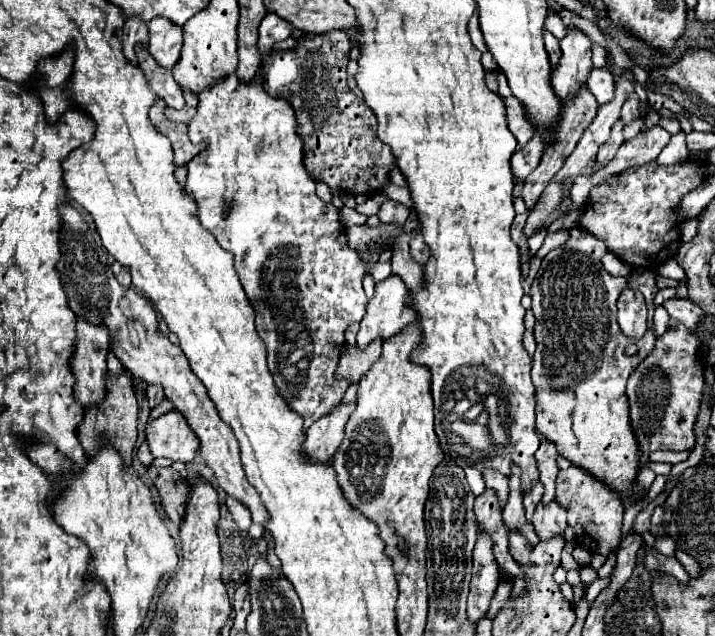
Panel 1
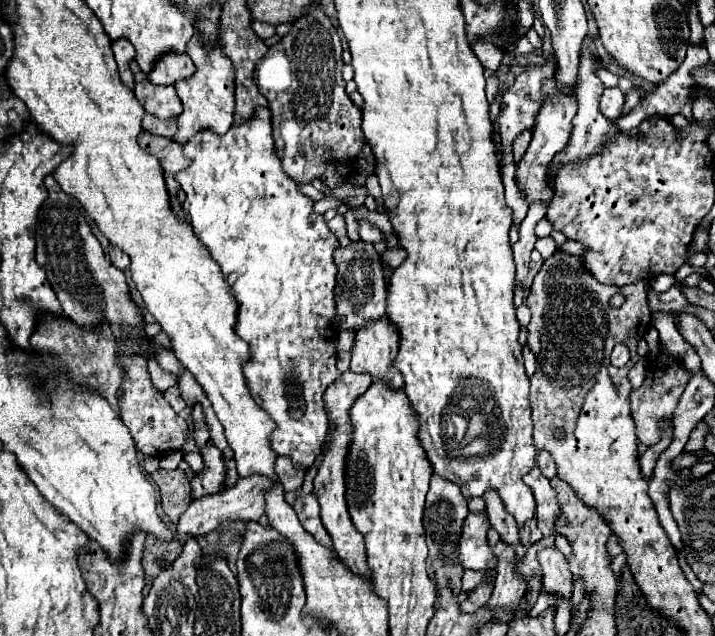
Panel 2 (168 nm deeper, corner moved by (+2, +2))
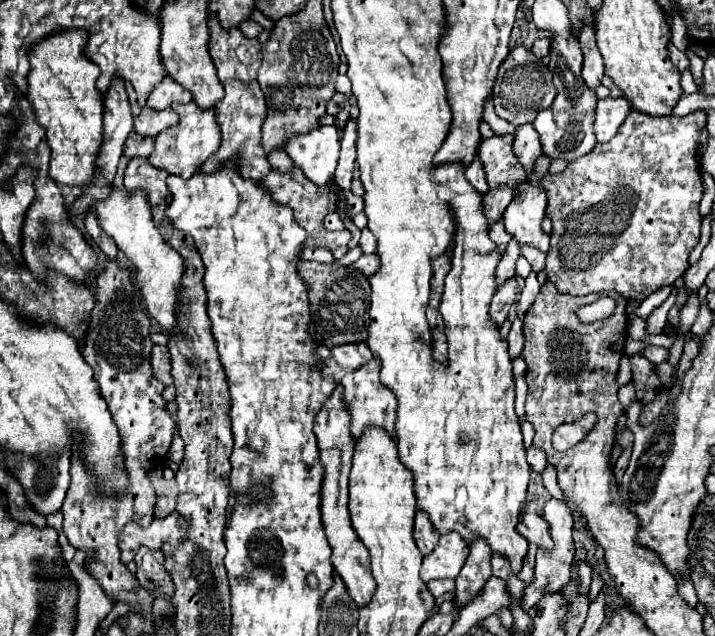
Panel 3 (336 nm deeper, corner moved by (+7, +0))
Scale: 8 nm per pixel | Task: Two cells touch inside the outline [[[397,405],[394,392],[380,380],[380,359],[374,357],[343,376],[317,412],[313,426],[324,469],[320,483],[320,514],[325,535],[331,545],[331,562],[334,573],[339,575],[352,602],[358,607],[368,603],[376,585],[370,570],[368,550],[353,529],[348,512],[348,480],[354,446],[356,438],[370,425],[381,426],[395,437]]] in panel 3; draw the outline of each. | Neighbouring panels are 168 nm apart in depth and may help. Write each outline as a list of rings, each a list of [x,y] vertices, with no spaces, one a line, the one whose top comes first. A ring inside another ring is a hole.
[[[371,358],[360,368],[345,374],[340,383],[344,388],[344,401],[351,414],[351,434],[359,438],[365,427],[370,425],[381,426],[395,437],[395,422],[397,410],[397,397],[391,388],[388,388],[380,380],[380,359]]]
[[[338,383],[335,386],[327,401],[323,403],[323,407],[317,412],[313,432],[324,469],[320,483],[320,514],[325,535],[331,545],[332,566],[334,573],[339,575],[340,581],[343,581],[352,602],[361,607],[371,599],[376,585],[370,570],[368,550],[353,529],[348,512],[348,480],[356,438],[351,434],[351,414],[344,401],[343,384]]]

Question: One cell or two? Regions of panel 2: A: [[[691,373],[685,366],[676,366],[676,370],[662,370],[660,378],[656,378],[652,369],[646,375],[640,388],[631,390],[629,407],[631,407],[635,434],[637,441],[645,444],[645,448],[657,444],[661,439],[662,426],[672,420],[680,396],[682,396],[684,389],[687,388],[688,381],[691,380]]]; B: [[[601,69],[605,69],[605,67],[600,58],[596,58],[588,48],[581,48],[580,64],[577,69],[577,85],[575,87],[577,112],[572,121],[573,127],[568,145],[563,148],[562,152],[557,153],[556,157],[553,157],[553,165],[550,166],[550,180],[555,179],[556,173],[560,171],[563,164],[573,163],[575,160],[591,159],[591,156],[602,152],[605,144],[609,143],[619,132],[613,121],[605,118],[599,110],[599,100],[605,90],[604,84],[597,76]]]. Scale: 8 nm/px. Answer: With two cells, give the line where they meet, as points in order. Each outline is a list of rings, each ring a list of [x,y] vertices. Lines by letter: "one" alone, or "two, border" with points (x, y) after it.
A: one
B: one

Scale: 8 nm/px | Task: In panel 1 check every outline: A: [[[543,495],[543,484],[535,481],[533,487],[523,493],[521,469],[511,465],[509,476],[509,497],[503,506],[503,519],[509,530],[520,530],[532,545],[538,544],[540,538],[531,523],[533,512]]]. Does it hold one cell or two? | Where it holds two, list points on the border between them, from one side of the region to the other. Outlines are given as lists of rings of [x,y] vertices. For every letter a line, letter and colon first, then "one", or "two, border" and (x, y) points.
A: two, border (524, 493), (524, 513), (530, 521)

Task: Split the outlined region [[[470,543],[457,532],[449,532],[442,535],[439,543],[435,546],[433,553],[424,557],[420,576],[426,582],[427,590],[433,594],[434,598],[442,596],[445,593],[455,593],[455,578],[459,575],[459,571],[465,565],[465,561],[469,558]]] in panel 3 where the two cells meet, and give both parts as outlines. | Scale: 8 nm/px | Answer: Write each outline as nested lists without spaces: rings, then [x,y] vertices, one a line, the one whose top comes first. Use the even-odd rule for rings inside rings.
[[[457,532],[442,535],[433,553],[424,557],[420,576],[424,582],[435,579],[455,579],[469,558],[470,543]]]
[[[435,579],[426,583],[427,590],[433,594],[434,598],[442,596],[445,593],[455,593],[455,580],[454,579]]]

